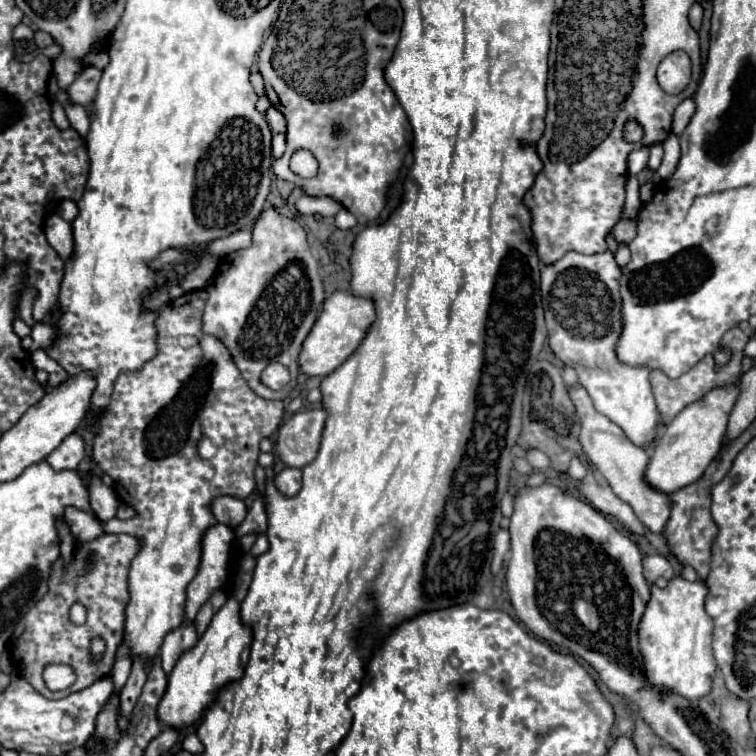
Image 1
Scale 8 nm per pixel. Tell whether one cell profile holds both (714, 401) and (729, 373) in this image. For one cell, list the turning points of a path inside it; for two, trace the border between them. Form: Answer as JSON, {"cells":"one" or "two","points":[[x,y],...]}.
{"cells":"two","points":[[661,427],[670,424],[673,418],[680,414],[689,404],[699,402],[711,390],[739,382]]}

